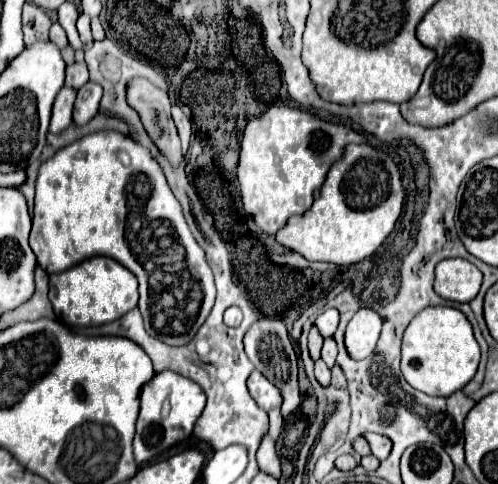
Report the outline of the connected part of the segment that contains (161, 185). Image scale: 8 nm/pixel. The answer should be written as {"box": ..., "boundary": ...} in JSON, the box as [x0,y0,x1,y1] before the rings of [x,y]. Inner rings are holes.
{"box":[29,130,217,328],"boundary":[[[101,130],[101,132],[93,132],[93,134],[87,134],[87,136],[83,136],[83,138],[79,138],[79,140],[75,140],[73,144],[69,144],[69,146],[63,146],[61,150],[57,150],[49,160],[45,160],[43,164],[41,164],[41,168],[39,168],[39,176],[37,176],[37,184],[35,184],[35,208],[33,208],[33,230],[31,230],[31,236],[29,236],[29,244],[31,244],[31,248],[33,248],[33,252],[35,252],[35,256],[37,256],[37,262],[39,262],[39,266],[45,270],[45,272],[63,272],[63,270],[67,270],[67,268],[71,268],[71,266],[75,266],[75,264],[79,264],[81,260],[85,260],[85,258],[91,258],[91,256],[111,256],[111,258],[115,258],[119,264],[123,264],[127,270],[131,270],[135,276],[137,276],[137,280],[139,280],[139,310],[141,310],[141,314],[143,314],[143,320],[145,322],[151,322],[151,312],[149,312],[150,306],[150,286],[147,278],[147,272],[145,272],[145,268],[135,260],[135,256],[133,256],[133,252],[129,250],[131,246],[137,246],[137,238],[135,236],[151,236],[151,232],[153,232],[153,224],[157,226],[157,222],[161,222],[161,218],[167,218],[169,222],[171,222],[171,232],[173,234],[177,234],[177,238],[179,238],[179,242],[181,242],[181,246],[185,246],[185,250],[187,250],[187,268],[189,268],[189,272],[191,272],[191,276],[201,284],[201,290],[203,290],[203,304],[201,304],[201,310],[199,310],[199,318],[197,318],[197,328],[205,322],[205,318],[209,316],[209,312],[211,312],[211,308],[213,308],[213,304],[215,304],[215,294],[217,294],[217,290],[215,290],[215,278],[213,278],[213,272],[211,272],[211,268],[209,268],[209,264],[207,264],[207,258],[205,258],[205,252],[203,252],[203,248],[197,244],[197,240],[193,238],[193,234],[191,234],[191,230],[189,230],[189,226],[187,226],[187,222],[185,222],[185,216],[183,216],[183,208],[181,208],[181,204],[177,202],[177,198],[173,196],[173,192],[171,192],[171,188],[169,188],[169,184],[167,184],[167,178],[165,178],[165,174],[163,174],[163,170],[161,170],[161,166],[159,166],[159,162],[151,156],[151,152],[147,150],[147,148],[143,148],[141,144],[137,144],[133,138],[129,138],[129,136],[125,136],[125,134],[121,134],[121,132],[117,132],[117,130]],[[139,174],[143,174],[143,176],[147,176],[149,178],[149,182],[151,182],[151,196],[149,196],[149,200],[147,200],[147,204],[145,204],[145,200],[131,200],[131,204],[129,204],[129,208],[127,208],[127,186],[139,176]]]}

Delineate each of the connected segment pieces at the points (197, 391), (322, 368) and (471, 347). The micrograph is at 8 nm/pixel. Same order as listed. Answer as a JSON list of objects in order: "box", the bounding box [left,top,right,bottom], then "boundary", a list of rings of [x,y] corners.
[{"box":[133,370,205,464],"boundary":[[[171,370],[155,374],[141,390],[141,412],[137,418],[137,432],[133,440],[135,462],[137,464],[149,462],[163,450],[175,446],[181,440],[187,440],[203,408],[205,408],[205,392],[191,378],[185,378]]]},{"box":[315,358,331,386],"boundary":[[[321,358],[315,362],[315,378],[317,378],[323,386],[327,386],[329,380],[331,380],[331,370],[327,368],[327,364],[325,364]]]},{"box":[401,306,481,396],"boundary":[[[433,306],[419,312],[405,330],[401,372],[415,390],[429,396],[451,396],[475,376],[479,356],[481,350],[465,314],[449,306]]]}]

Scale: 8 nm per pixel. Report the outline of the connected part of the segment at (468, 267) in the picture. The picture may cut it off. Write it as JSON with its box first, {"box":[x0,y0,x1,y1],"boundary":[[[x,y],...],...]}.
{"box":[435,258,481,302],"boundary":[[[447,258],[435,268],[435,292],[451,302],[471,302],[481,288],[481,270],[463,258]]]}

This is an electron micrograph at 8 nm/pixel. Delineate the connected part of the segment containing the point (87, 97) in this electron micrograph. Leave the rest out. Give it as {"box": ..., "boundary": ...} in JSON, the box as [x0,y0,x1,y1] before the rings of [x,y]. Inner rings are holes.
{"box":[73,82,103,124],"boundary":[[[87,82],[83,88],[79,88],[73,108],[75,124],[87,124],[99,112],[101,96],[103,96],[103,88],[95,82]]]}

